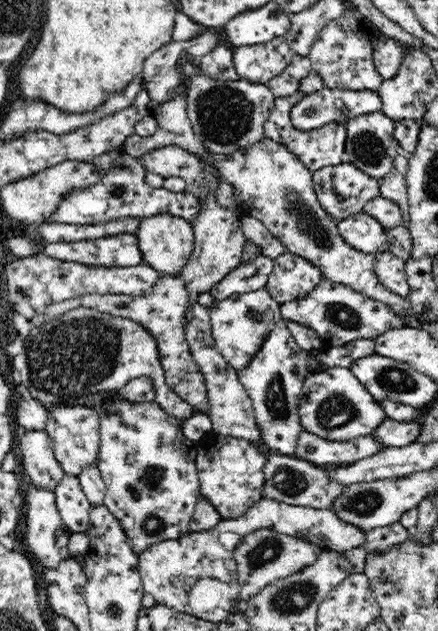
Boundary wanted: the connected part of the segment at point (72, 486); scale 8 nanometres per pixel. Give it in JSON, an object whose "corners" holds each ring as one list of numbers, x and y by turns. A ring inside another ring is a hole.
{"corners":[[65,474,54,490,60,516,71,533,85,533,90,523,91,504,82,490,79,478]]}

